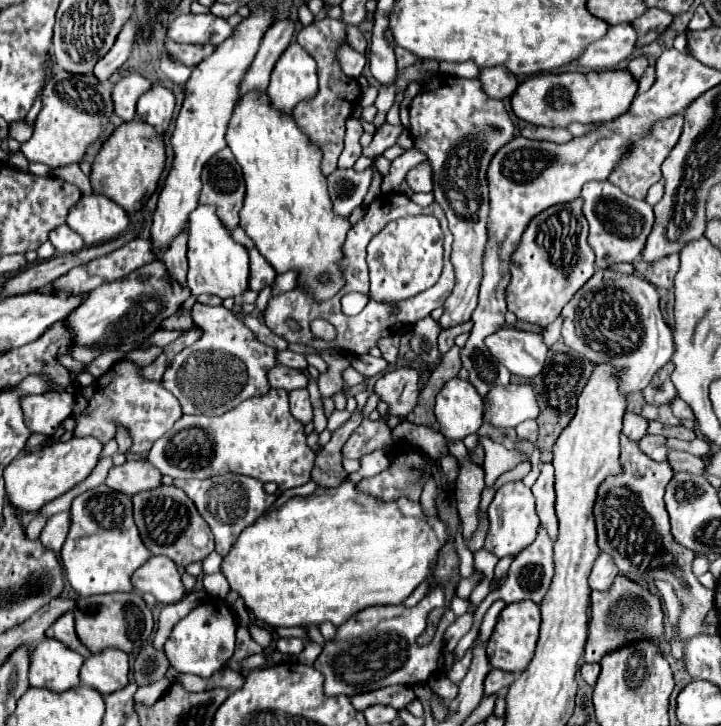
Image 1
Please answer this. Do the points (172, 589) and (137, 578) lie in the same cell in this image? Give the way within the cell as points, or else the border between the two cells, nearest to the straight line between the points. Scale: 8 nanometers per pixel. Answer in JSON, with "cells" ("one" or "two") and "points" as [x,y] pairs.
{"cells":"one","points":[[147,583]]}

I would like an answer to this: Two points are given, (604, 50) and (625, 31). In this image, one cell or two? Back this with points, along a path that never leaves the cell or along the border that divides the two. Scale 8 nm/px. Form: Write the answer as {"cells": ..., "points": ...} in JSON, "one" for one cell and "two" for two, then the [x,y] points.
{"cells":"one","points":[[614,44]]}

